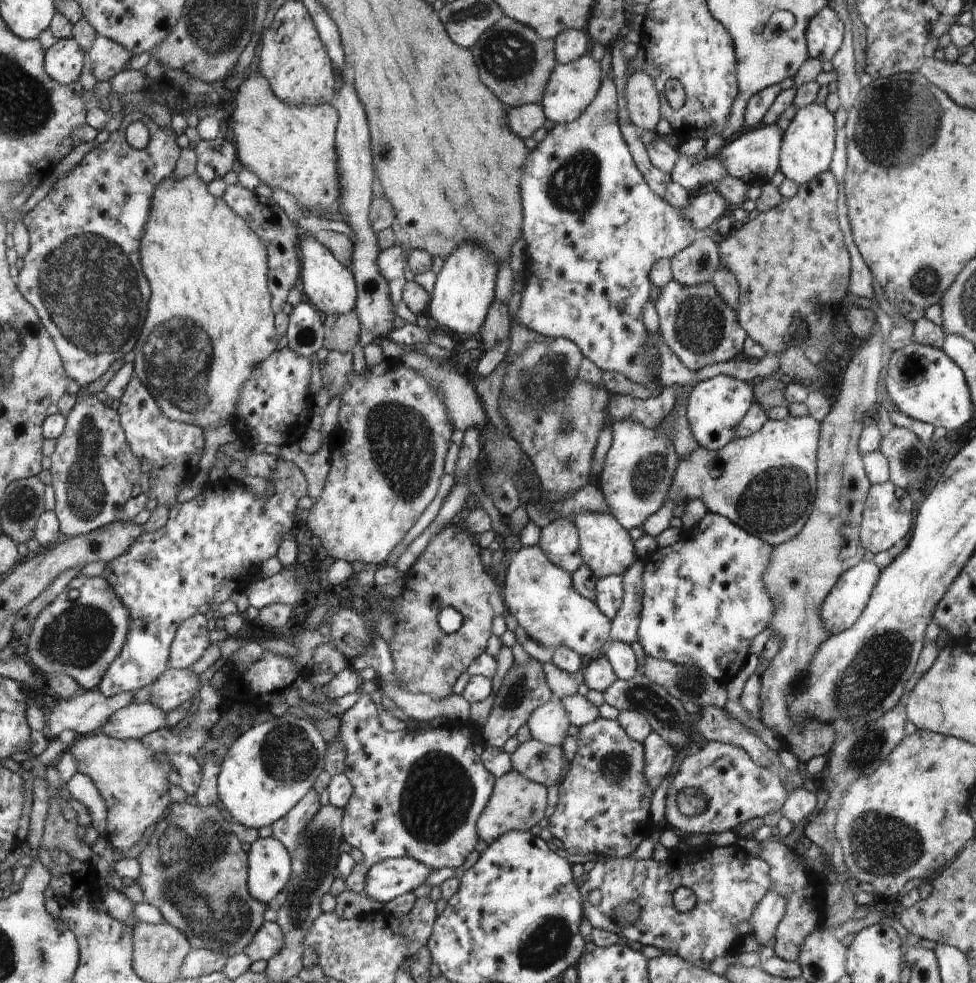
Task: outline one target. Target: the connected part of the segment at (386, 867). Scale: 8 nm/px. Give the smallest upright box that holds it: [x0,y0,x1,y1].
[364,857,432,905]

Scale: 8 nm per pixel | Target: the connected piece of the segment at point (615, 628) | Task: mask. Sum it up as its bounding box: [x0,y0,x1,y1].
[612,558,642,645]

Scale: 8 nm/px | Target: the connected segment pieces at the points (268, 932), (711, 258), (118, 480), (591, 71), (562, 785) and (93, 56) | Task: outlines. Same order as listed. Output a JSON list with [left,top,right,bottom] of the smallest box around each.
[[245,921,285,962],[670,233,721,286],[52,386,142,536],[541,55,600,124],[547,717,656,858],[89,35,135,87]]

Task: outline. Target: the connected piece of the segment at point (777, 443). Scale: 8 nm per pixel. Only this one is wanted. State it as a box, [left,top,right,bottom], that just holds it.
[666,414,821,547]

